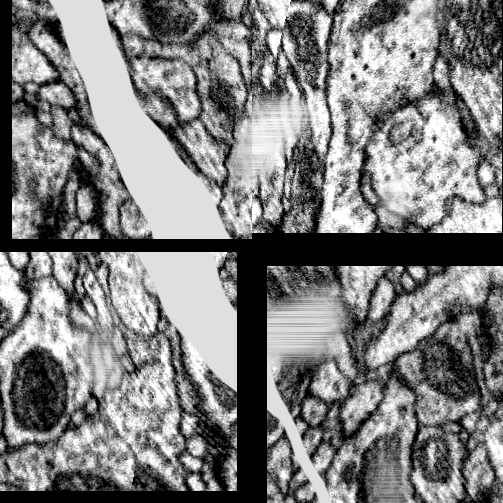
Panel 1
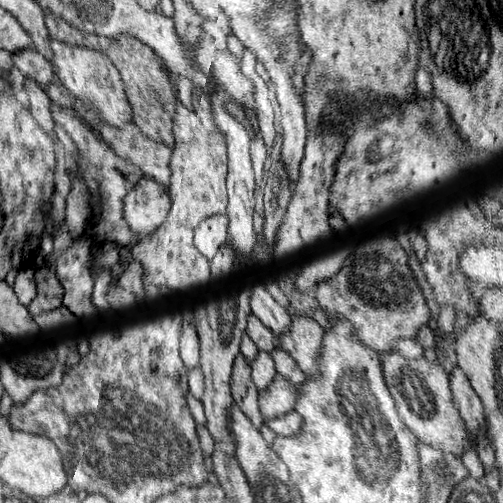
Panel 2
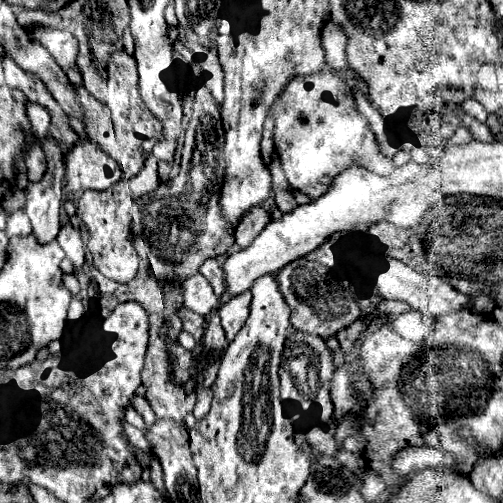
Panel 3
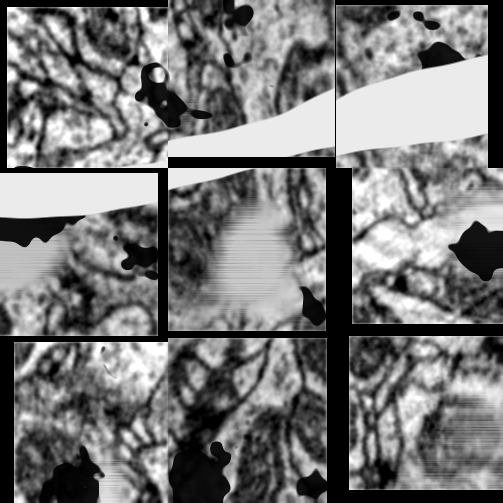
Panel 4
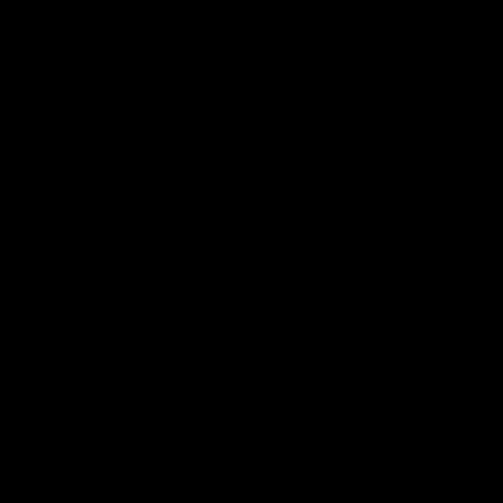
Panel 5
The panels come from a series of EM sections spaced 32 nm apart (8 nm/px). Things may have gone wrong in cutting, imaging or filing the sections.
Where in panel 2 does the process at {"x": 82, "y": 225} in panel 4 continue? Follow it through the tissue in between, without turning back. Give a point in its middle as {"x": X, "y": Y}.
{"x": 200, "y": 164}

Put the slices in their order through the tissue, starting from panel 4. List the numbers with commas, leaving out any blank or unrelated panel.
4, 3, 1, 2

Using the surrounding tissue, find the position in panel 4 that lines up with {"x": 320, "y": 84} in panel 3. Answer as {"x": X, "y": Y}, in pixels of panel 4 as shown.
{"x": 325, "y": 61}

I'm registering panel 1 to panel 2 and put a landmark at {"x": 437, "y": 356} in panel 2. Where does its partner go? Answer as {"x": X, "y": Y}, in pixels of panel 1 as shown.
{"x": 467, "y": 436}

